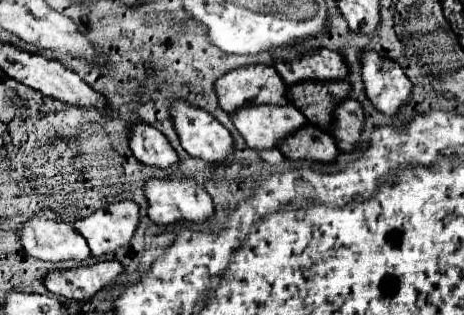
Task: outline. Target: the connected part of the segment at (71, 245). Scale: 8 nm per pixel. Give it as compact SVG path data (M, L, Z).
M49 218L27 220L19 230L19 242L29 256L49 262L69 258L85 260L91 256L85 238L81 238L73 226Z

